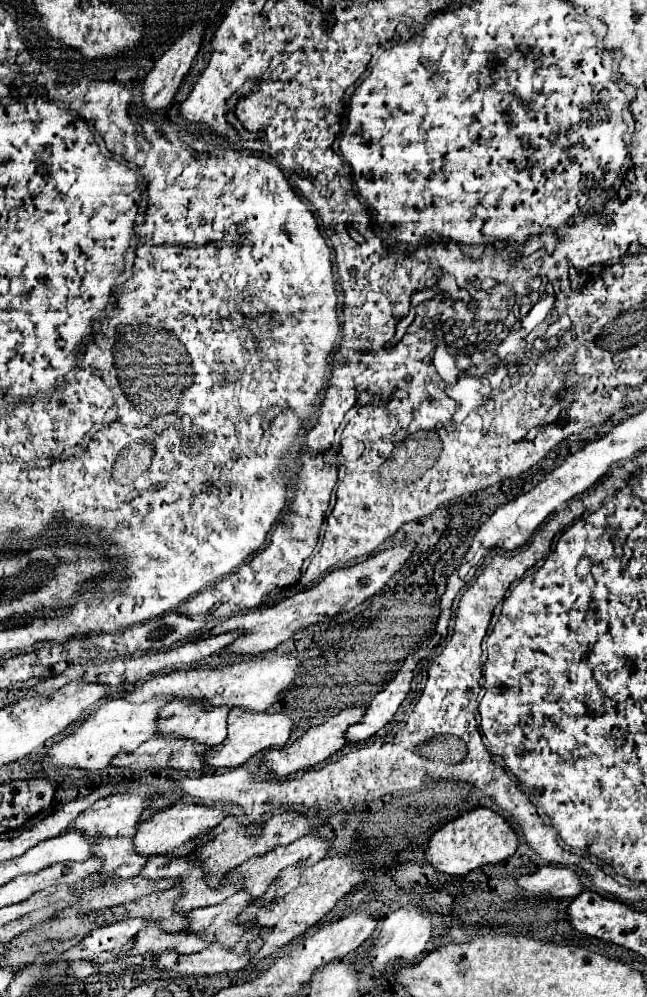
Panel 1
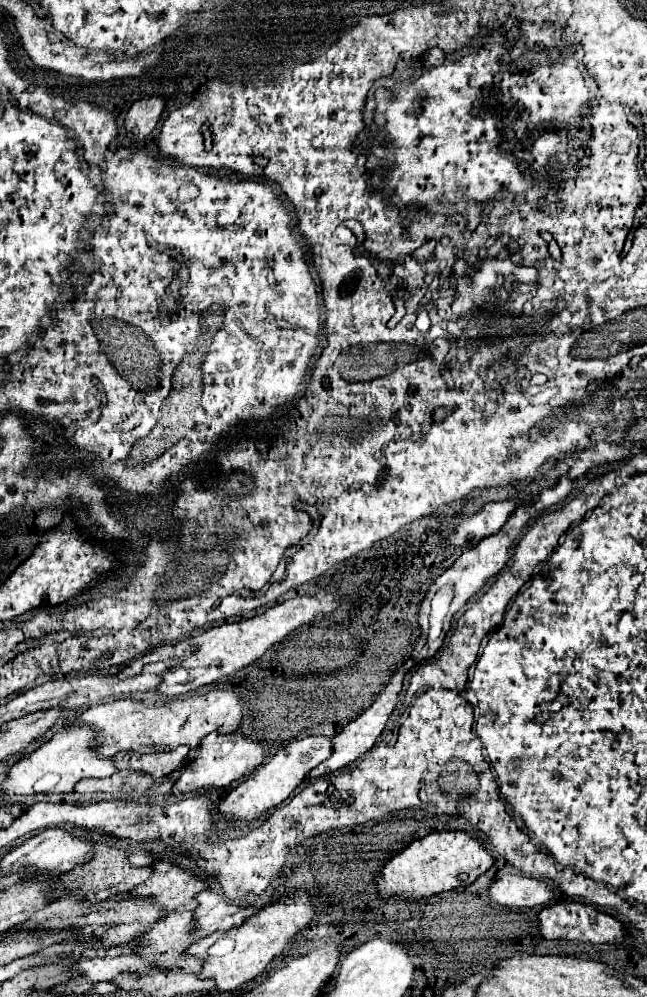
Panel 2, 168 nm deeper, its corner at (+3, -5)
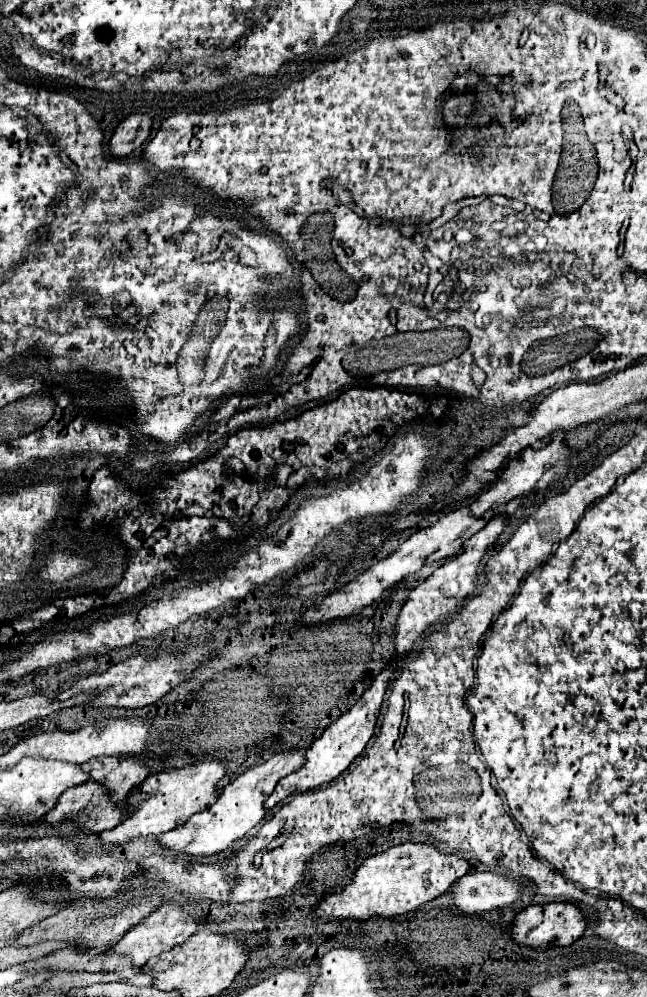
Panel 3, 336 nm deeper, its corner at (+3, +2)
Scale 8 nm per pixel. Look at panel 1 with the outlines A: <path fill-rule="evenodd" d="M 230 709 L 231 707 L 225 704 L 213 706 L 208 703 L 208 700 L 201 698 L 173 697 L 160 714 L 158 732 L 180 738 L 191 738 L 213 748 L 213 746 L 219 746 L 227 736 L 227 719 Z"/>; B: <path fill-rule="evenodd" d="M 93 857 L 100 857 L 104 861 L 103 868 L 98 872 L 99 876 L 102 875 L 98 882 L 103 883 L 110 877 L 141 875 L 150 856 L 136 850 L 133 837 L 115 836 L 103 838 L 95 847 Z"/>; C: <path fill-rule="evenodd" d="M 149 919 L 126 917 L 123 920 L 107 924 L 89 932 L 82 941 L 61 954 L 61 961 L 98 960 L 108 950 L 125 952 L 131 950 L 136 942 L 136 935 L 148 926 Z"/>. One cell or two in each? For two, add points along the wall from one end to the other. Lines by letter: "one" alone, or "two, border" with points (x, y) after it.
A: one
B: one
C: one

